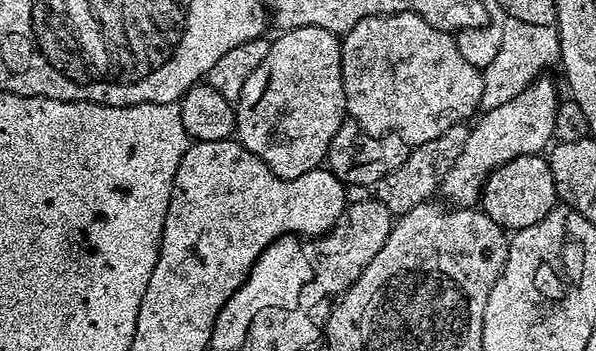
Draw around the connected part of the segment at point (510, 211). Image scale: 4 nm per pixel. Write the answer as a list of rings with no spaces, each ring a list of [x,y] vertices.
[[[542,154],[522,155],[491,172],[483,187],[481,209],[504,231],[514,233],[537,225],[554,209],[558,198],[550,162]]]

